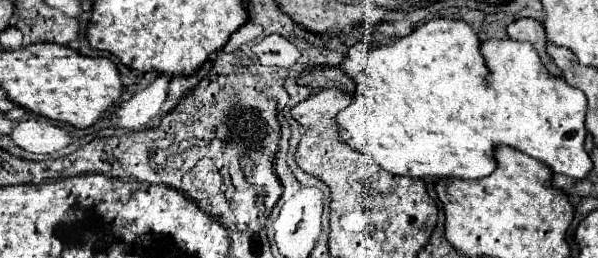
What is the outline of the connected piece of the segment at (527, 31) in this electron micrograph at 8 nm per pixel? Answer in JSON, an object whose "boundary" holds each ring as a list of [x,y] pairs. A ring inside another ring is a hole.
{"boundary":[[[517,19],[517,21],[513,21],[513,23],[507,25],[507,33],[515,41],[527,41],[527,43],[531,43],[537,49],[537,53],[539,53],[543,65],[547,67],[547,71],[551,75],[561,75],[559,67],[553,63],[553,59],[545,51],[547,39],[545,39],[545,29],[543,29],[543,25],[539,21],[535,21],[535,19]]]}

